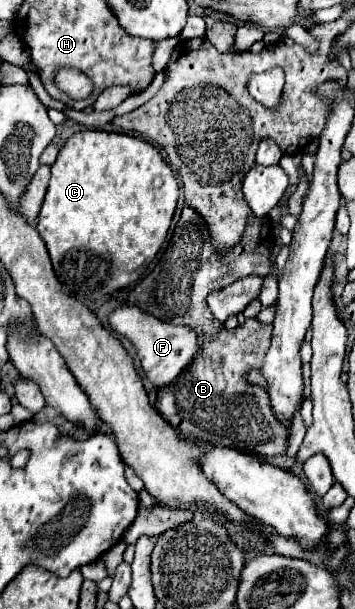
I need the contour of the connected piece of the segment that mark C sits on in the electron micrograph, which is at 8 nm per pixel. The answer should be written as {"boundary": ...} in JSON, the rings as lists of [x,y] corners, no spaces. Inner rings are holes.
{"boundary":[[[83,130],[83,132],[77,132],[73,134],[65,144],[63,148],[59,150],[57,154],[57,160],[55,164],[51,166],[51,180],[49,180],[49,188],[47,188],[47,194],[45,194],[45,202],[41,206],[41,212],[39,212],[39,218],[37,218],[37,232],[39,236],[43,238],[47,250],[49,250],[49,256],[51,256],[51,262],[53,262],[53,270],[59,278],[59,282],[63,284],[63,288],[73,294],[75,298],[85,298],[85,300],[99,300],[99,298],[105,298],[109,296],[111,292],[115,290],[121,290],[121,288],[129,288],[133,286],[139,276],[143,274],[143,268],[145,264],[149,264],[155,254],[159,252],[167,232],[169,232],[169,226],[171,226],[171,220],[173,220],[173,214],[175,214],[175,204],[179,199],[179,184],[173,176],[173,170],[167,166],[167,162],[163,160],[161,152],[157,148],[153,148],[151,144],[139,140],[139,138],[133,138],[133,136],[127,136],[127,134],[115,134],[115,132],[101,132],[101,130]]]}

